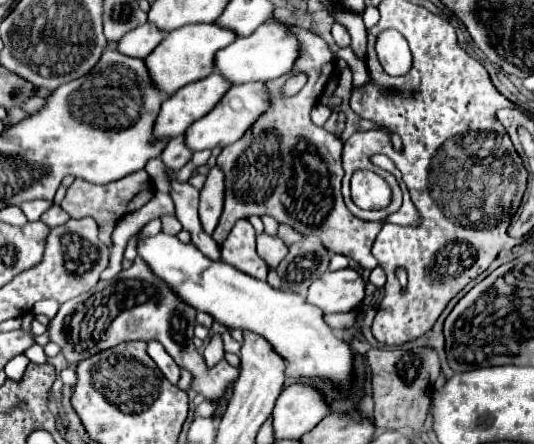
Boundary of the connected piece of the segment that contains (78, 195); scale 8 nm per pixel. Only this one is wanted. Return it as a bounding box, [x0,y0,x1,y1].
[62,171,154,247]

